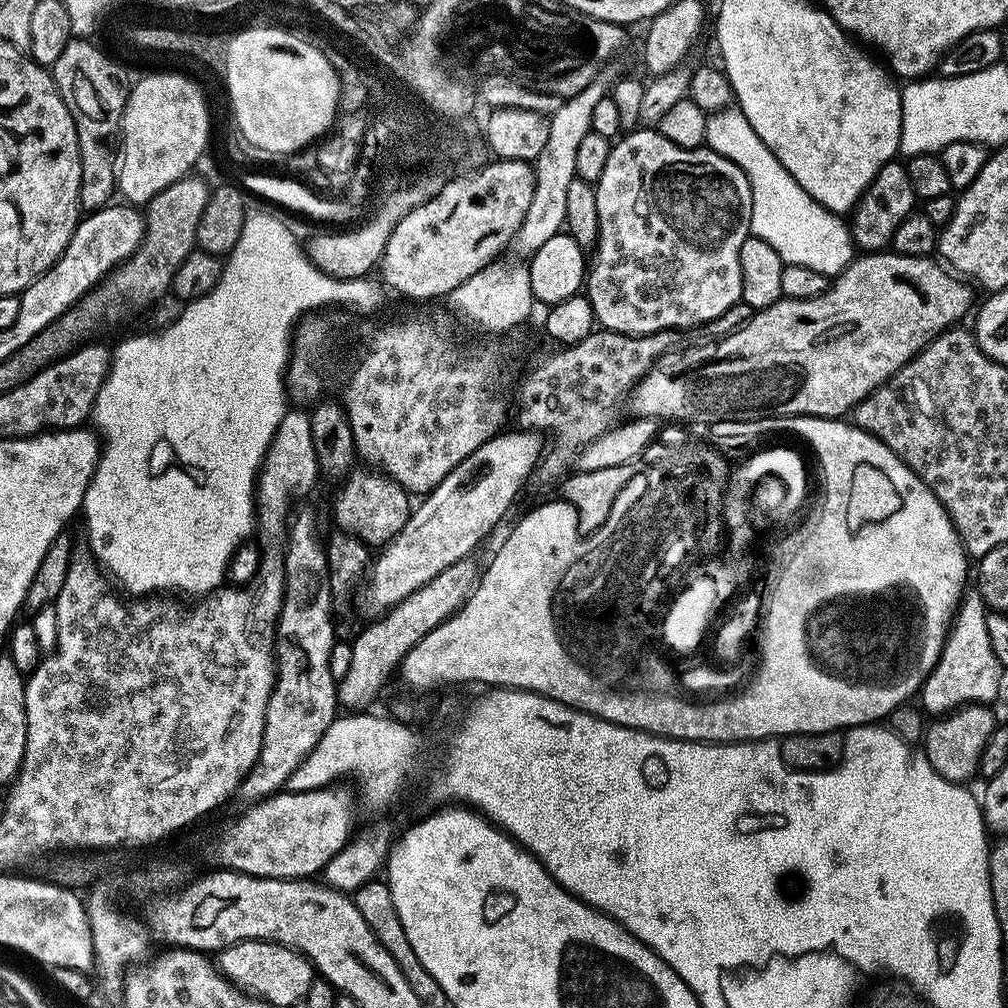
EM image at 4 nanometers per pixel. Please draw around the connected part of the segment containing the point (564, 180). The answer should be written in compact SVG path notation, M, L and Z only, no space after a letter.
M595 80L574 98L561 103L559 110L549 119L549 141L535 161L531 206L516 239L517 245L520 244L527 254L535 254L546 242L550 242L551 238L558 236L567 225L568 188L576 179L578 146L592 131L595 107L607 99L607 96L608 86L605 86L602 80Z

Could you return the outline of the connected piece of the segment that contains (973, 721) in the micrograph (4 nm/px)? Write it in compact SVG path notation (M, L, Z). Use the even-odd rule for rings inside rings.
M969 704L955 712L937 719L936 724L928 728L928 733L922 736L922 751L924 757L934 766L934 770L946 782L967 785L968 780L977 779L982 762L982 754L994 738L998 721L991 707L982 704ZM924 740L924 744L923 744Z

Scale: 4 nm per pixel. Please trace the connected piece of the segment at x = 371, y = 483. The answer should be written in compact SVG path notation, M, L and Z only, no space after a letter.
M364 466L351 471L339 485L341 488L336 496L336 520L340 524L337 525L339 531L349 532L368 545L369 549L380 550L398 538L398 534L402 534L406 522L410 522L412 517L414 500L401 484L396 484L383 472L361 467Z

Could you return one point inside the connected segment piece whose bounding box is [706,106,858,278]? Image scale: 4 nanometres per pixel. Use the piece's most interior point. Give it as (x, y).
(806, 235)

